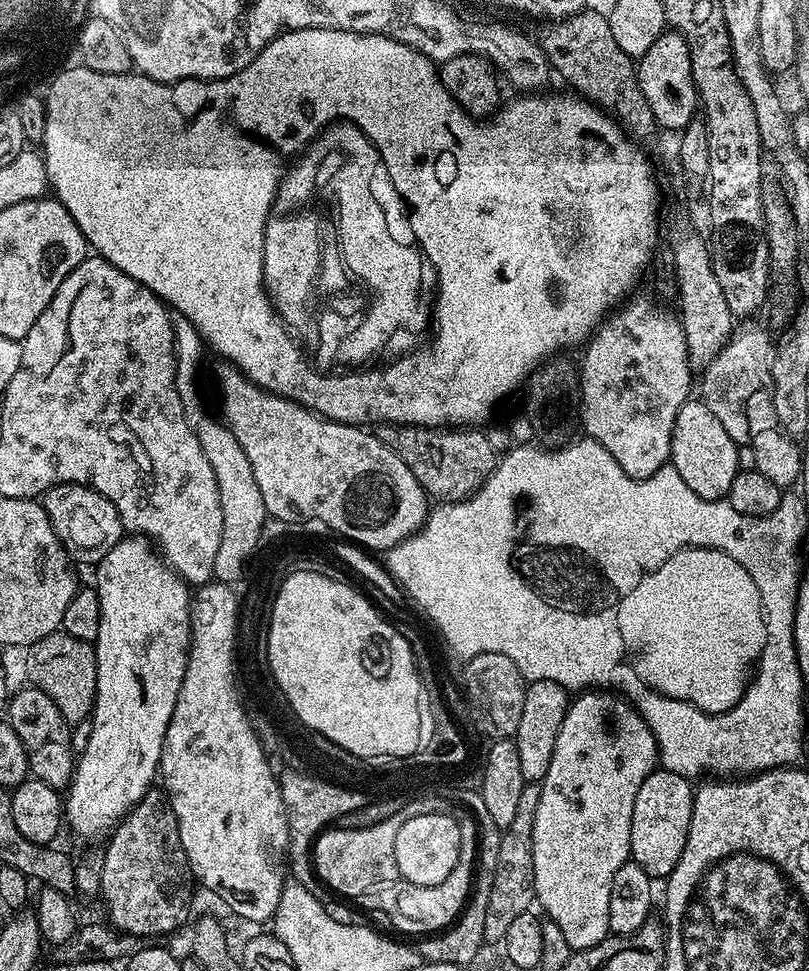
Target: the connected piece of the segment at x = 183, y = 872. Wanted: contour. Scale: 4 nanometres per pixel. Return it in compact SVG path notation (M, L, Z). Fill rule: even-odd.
M150 790L145 794L112 829L107 840L100 890L108 907L107 923L126 935L141 938L164 936L182 927L192 904L194 877L184 857L176 815L165 793Z

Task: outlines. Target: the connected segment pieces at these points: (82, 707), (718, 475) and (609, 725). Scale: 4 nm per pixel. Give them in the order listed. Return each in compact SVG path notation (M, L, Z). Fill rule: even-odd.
M57 630L31 644L27 652L31 687L41 688L46 694L50 694L54 706L58 706L68 725L75 726L78 722L89 719L96 704L98 670L95 647L89 641L79 640Z
M690 398L678 410L678 418L672 431L671 467L682 474L682 482L698 494L698 498L707 500L723 500L730 490L730 482L734 482L736 473L740 471L738 464L738 445L726 434L722 422L714 418L714 410L704 404L703 399Z
M584 690L580 696L571 701L568 713L562 722L562 730L558 730L558 742L554 742L554 758L550 758L550 770L546 770L543 780L539 781L540 797L538 810L534 814L532 827L532 849L534 850L534 886L536 887L536 900L544 907L543 915L558 924L566 942L574 950L592 948L601 943L609 935L608 923L610 922L610 886L614 882L614 874L624 864L629 863L632 851L630 850L630 826L634 818L634 802L638 798L638 790L642 790L642 782L657 767L660 758L660 745L656 743L650 726L640 717L637 710L623 695L612 690Z

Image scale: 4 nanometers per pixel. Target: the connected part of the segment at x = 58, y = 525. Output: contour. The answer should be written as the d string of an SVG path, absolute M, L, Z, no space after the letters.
M55 484L44 493L42 503L50 518L50 526L54 526L54 534L59 538L60 545L77 565L99 564L125 535L114 502L110 502L87 484Z

